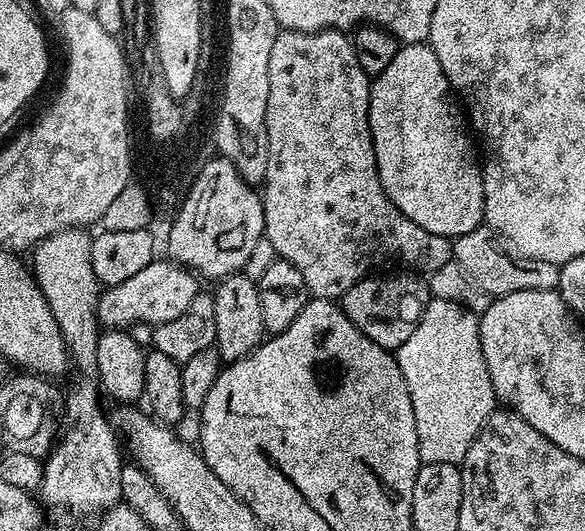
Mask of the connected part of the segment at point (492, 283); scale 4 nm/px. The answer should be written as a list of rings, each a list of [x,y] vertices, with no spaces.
[[[481,226],[452,240],[452,258],[455,264],[466,270],[468,277],[493,298],[514,294],[518,290],[556,290],[560,287],[561,265],[542,262],[542,258],[530,258],[519,254],[507,256],[494,239],[491,228]]]

